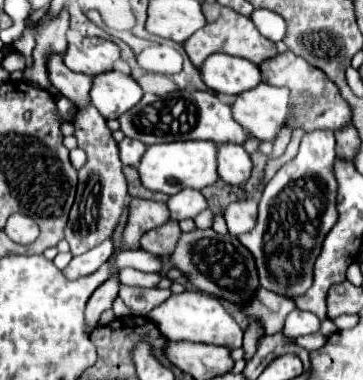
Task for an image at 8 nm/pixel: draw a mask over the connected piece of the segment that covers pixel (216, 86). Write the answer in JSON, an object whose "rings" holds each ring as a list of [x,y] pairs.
{"rings":[[[208,56],[200,66],[200,74],[204,74],[204,84],[220,94],[246,92],[248,88],[256,88],[262,82],[262,72],[256,64],[236,56]]]}

